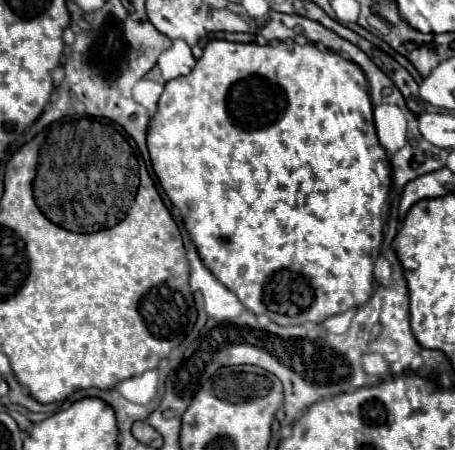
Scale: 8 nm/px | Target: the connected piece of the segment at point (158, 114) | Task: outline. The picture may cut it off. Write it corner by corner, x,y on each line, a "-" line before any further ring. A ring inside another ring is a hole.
213,39
205,45
201,59
197,61
197,65
193,67
193,71
185,77
177,77
165,83
165,91
159,99
159,107
153,115
153,119
149,121
149,135
147,135
147,147
149,147
149,155
151,155
151,163
153,163
153,171
163,187
163,191
167,193
167,197
171,199
173,205
179,205
179,209
183,209
183,223
187,225
193,243
199,251
199,257
203,259
203,263
209,267
209,271
227,287
231,289
241,303
253,311
255,315
267,315
271,321
275,321
277,325
303,325
303,323
321,323
333,315
345,313
347,309
359,307
363,303
369,301
369,297
373,295
373,287
375,287
375,275
373,275
373,265
379,257
379,249
381,249
381,239
383,239
383,226
388,217
387,198
389,195
389,185
391,185
391,165
389,165
389,157
385,153
385,149
379,145
377,141
377,133
375,133
375,123
373,123
373,105
367,93
367,79
361,71
361,67
357,67
353,61
333,53
333,51
319,51
313,43
305,43
299,45
297,41
281,41
281,43
269,43
269,45
257,45
257,43
229,43
229,41
221,41
221,39
-
265,127
273,127
271,133
265,133

